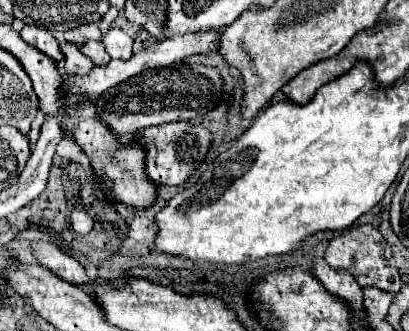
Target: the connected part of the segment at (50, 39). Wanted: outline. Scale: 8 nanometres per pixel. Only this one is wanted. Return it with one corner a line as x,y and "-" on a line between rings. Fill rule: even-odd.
24,26
20,32
22,40
26,40
30,46
42,50
44,54
48,54
50,58
54,58
56,62
64,60
64,54
60,50
60,44
56,40
56,36
50,30
38,28
38,26

